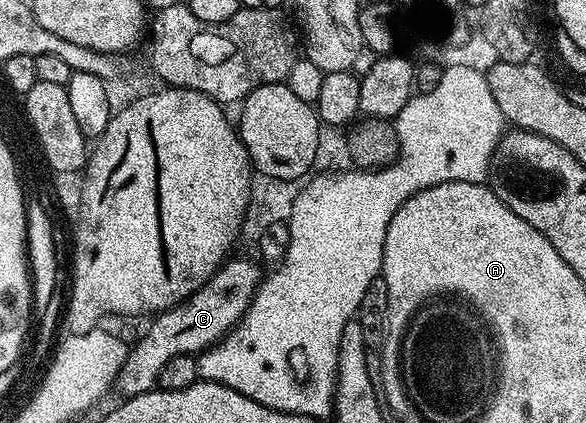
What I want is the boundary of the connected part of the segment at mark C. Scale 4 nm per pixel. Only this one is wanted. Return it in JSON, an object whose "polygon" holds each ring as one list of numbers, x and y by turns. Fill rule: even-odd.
{"polygon":[[245,256,232,260,222,264,217,273,195,294,181,300,174,308,156,313,148,321,149,329,130,347,127,362,123,362,117,375,115,388,122,392,122,397,154,391,159,374,163,374,163,366,167,366,171,358,204,352,224,340,229,331,239,323,251,306,253,295,262,282,263,271,261,272,255,261,248,260]]}

